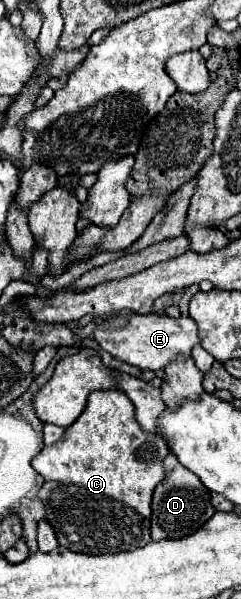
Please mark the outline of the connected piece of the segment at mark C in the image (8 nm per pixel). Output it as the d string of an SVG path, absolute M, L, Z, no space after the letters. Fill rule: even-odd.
M94 390L82 416L66 428L64 436L32 460L34 470L44 476L44 486L38 496L46 508L46 520L56 532L58 544L80 554L116 554L136 550L150 542L150 500L154 488L164 478L162 460L168 454L168 444L160 434L150 434L140 428L134 416L134 404L122 390Z

